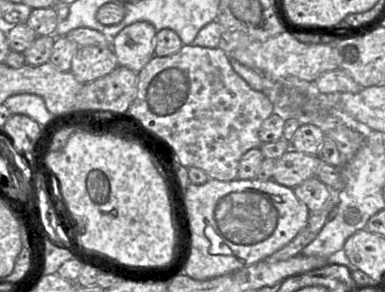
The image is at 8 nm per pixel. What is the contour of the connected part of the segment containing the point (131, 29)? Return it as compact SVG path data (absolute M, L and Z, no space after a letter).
M138 21L125 27L111 40L111 48L120 66L140 72L155 56L157 30L147 21Z

